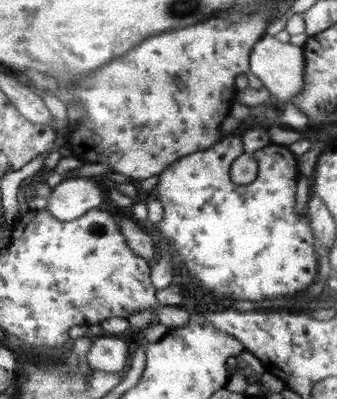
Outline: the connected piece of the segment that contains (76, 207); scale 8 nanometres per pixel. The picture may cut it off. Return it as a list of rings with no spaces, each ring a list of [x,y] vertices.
[[[81,176],[66,177],[56,188],[52,189],[44,211],[54,219],[74,221],[90,210],[102,207],[108,197],[101,185],[96,185],[90,178]]]

